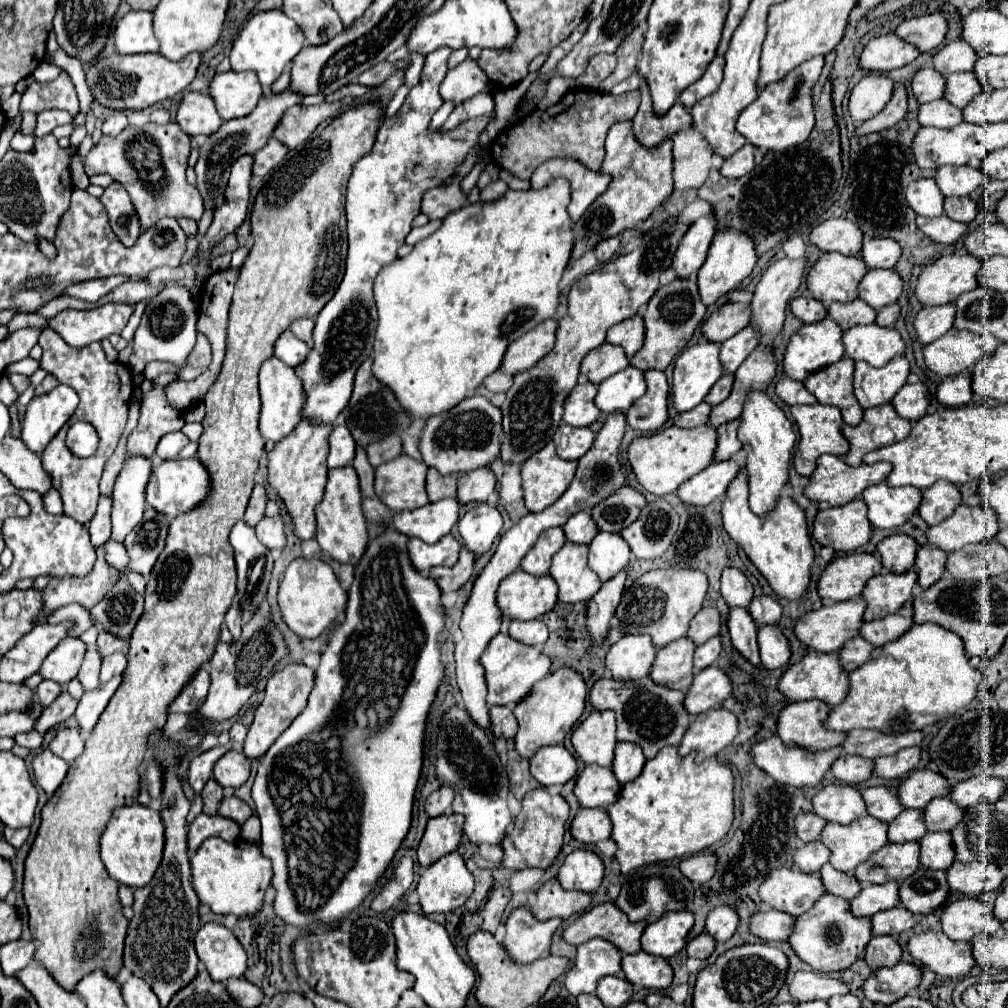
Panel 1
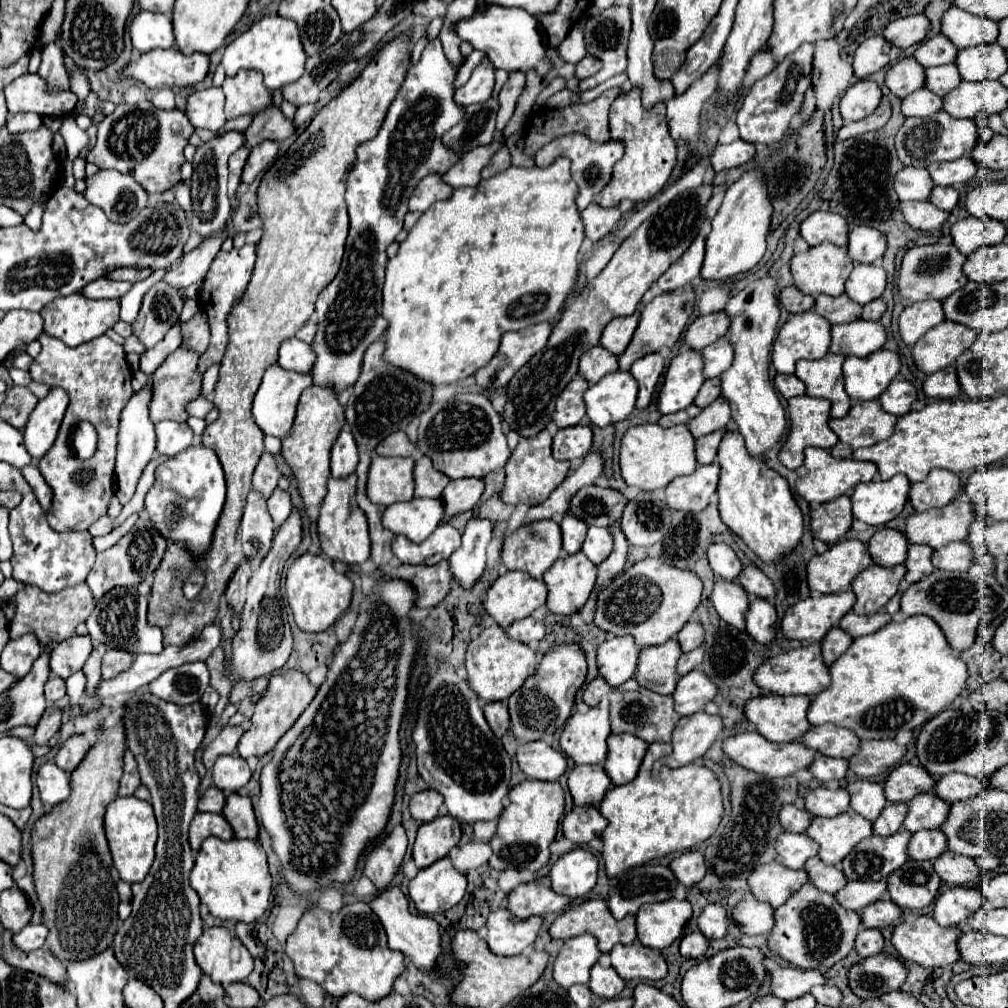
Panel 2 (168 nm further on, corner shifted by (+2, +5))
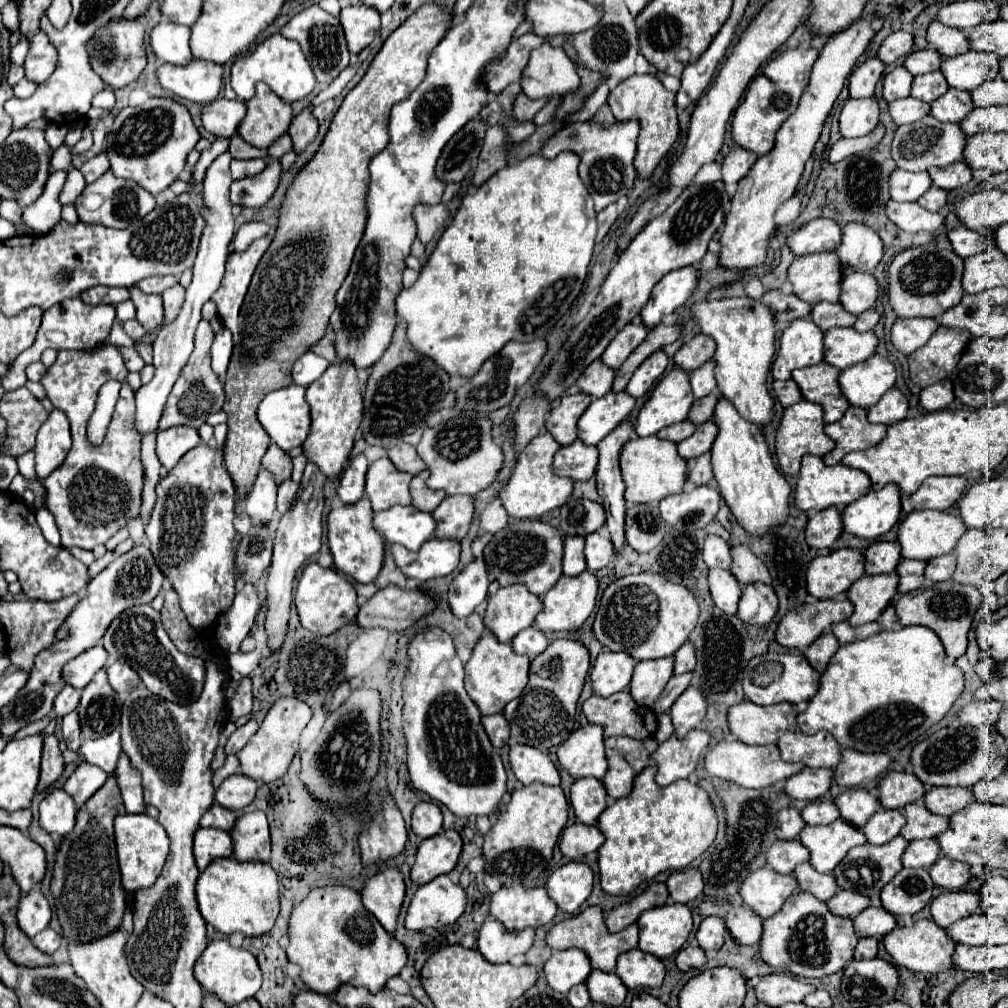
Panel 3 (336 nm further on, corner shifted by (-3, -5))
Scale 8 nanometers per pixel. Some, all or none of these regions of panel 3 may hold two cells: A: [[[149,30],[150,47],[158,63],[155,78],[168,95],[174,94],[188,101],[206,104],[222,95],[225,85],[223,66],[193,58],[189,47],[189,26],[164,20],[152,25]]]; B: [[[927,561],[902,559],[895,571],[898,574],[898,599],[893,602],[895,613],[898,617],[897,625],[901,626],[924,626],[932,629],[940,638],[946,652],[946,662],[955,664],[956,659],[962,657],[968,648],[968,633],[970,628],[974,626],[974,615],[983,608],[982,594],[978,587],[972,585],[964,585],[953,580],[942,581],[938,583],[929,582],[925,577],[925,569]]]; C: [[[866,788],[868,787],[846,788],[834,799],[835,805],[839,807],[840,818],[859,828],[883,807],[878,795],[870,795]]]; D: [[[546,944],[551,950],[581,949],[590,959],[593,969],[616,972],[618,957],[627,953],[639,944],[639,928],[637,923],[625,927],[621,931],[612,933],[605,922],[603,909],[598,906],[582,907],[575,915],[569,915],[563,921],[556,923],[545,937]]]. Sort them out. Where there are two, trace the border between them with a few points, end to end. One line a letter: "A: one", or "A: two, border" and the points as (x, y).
A: two, border (193, 59), (185, 64), (158, 63)
B: two, border (927, 582), (919, 588), (899, 595)
C: one
D: one

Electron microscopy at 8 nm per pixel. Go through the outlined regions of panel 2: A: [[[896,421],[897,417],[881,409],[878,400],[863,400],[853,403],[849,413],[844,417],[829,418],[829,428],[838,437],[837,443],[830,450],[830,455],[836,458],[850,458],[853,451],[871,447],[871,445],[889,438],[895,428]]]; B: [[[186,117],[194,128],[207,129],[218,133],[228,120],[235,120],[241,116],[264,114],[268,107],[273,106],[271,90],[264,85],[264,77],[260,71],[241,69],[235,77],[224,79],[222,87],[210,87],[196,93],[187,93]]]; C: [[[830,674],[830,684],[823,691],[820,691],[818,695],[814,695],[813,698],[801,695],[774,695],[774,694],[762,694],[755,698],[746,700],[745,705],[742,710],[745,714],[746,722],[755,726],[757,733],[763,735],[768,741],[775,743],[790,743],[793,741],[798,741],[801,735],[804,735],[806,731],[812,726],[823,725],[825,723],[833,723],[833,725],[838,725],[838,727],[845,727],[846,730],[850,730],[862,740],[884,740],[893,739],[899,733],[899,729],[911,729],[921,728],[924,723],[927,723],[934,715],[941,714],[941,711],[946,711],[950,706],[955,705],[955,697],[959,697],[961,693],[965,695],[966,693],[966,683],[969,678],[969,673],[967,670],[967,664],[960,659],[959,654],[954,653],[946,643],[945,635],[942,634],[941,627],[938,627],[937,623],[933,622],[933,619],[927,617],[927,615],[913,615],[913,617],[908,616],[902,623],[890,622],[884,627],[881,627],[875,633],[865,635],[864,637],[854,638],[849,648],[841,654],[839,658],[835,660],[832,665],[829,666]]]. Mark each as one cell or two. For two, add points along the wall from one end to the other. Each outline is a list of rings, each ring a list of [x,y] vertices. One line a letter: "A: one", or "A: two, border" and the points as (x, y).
A: one
B: two, border (222, 87), (225, 98), (223, 111), (228, 119)
C: two, border (811, 698), (806, 711), (806, 718), (812, 725)

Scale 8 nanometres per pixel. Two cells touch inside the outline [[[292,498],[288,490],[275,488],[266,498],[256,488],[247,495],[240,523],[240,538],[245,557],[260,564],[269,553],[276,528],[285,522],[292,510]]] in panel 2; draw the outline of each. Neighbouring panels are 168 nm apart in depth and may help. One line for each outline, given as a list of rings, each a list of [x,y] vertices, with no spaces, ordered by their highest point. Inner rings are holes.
[[[256,488],[247,495],[240,523],[240,538],[245,557],[260,564],[269,553],[276,533],[276,525],[268,512],[266,497]]]
[[[275,488],[273,494],[266,498],[268,512],[271,515],[276,528],[285,522],[285,518],[289,517],[292,510],[292,498],[288,490]]]

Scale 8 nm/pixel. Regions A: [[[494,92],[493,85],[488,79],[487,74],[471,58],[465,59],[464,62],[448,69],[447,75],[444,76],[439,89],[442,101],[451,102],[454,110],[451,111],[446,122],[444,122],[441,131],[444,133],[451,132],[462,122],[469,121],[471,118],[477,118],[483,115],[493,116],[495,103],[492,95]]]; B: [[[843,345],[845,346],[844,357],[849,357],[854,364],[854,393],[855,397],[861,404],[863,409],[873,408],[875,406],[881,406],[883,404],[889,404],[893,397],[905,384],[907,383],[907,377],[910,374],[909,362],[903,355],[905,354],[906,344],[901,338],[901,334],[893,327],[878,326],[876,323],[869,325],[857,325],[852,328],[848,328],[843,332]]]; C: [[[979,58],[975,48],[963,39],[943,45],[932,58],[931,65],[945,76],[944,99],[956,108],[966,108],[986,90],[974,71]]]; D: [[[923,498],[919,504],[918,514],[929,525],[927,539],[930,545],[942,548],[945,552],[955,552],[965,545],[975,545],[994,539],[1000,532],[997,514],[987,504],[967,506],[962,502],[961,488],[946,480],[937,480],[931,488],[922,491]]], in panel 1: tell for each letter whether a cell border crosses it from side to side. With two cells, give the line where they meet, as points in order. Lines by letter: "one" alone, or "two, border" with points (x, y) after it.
A: two, border (492, 93), (479, 92), (454, 107)
B: two, border (902, 355), (897, 355), (878, 367), (863, 360), (855, 361)
C: two, border (973, 71), (956, 71), (945, 76)
D: two, border (963, 502), (944, 519), (929, 527)

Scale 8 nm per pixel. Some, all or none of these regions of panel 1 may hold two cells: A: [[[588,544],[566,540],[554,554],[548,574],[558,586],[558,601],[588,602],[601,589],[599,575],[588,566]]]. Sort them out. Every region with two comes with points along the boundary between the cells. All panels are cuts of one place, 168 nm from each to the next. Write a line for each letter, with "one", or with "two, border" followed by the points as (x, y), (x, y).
A: one

